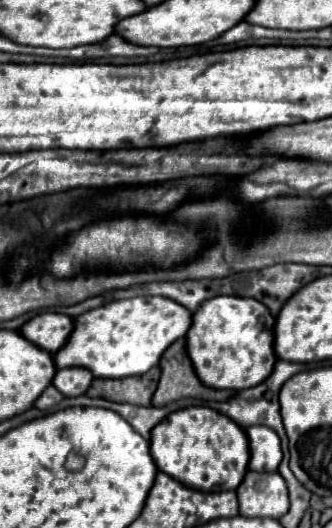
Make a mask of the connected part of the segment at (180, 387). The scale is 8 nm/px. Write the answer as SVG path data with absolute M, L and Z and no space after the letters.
M178 339L166 349L160 359L160 367L162 375L152 399L154 407L164 407L182 397L196 397L206 401L226 401L228 397L232 397L232 391L218 391L198 381L198 375L186 351L186 339Z

